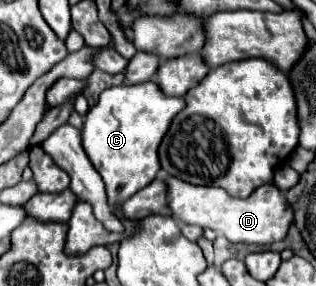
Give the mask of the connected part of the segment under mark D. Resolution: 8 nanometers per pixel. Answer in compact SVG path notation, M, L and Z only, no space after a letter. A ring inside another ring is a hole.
M167 176L167 202L171 214L181 224L195 224L201 228L211 228L225 236L229 242L241 244L273 244L287 236L289 224L293 222L293 210L285 200L283 192L273 184L259 186L249 198L233 198L223 188L217 186L195 186L179 178Z

